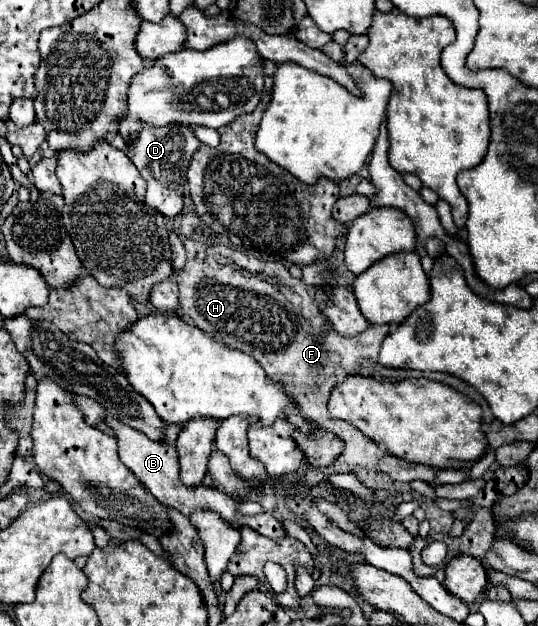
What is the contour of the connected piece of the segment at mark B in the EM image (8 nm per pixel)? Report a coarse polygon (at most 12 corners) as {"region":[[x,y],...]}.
{"region":[[108,414],[120,460],[164,506],[212,510],[268,538],[288,536],[272,514],[244,516],[238,500],[180,482],[176,448]]}

